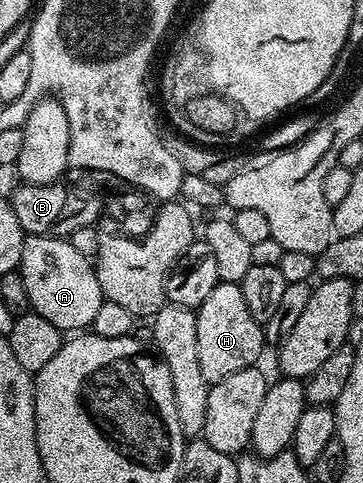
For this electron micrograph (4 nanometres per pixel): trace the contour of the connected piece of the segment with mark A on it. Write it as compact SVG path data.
M26 235L19 270L23 277L23 286L27 288L29 306L36 314L47 317L47 321L51 321L51 325L55 325L62 333L81 333L92 328L95 313L103 302L97 269L94 260L83 257L83 253L75 250L75 245L71 245L68 238L56 235Z

